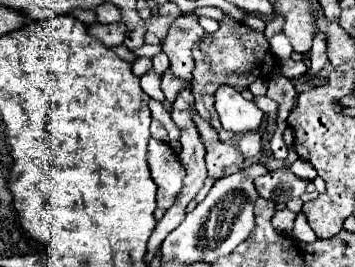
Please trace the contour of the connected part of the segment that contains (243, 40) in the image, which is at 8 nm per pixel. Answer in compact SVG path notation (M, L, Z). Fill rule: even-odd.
M223 18L219 22L219 30L212 34L205 34L203 40L199 40L199 44L195 44L193 50L195 56L195 68L193 68L193 80L191 80L191 92L195 98L195 108L199 112L199 116L203 116L219 134L219 140L231 140L233 134L223 130L215 106L213 106L213 94L219 88L219 84L227 84L233 86L235 90L245 90L249 88L249 84L257 78L263 76L273 76L275 68L277 68L277 60L275 56L269 52L269 44L263 36L263 32L255 32L251 28L247 28L243 22L237 22L233 18Z

